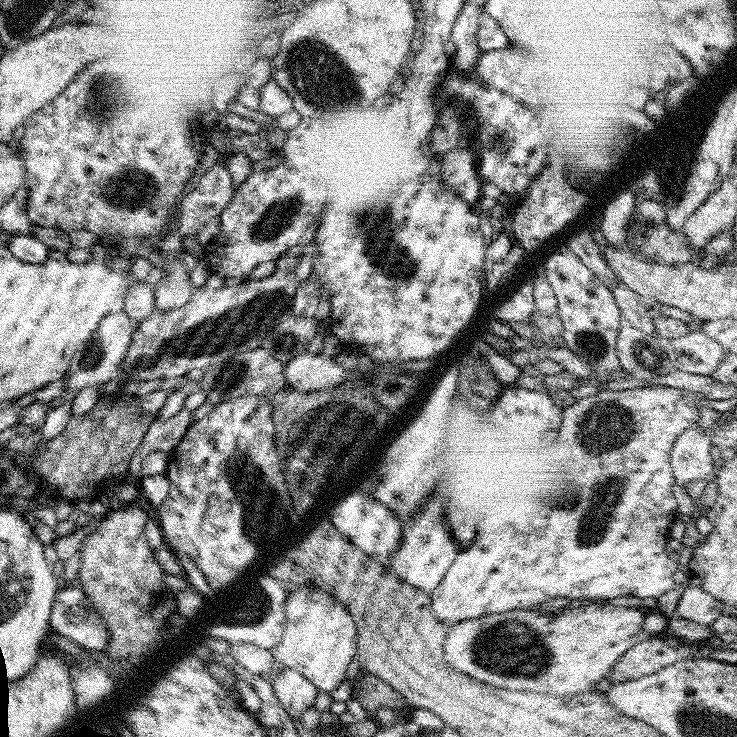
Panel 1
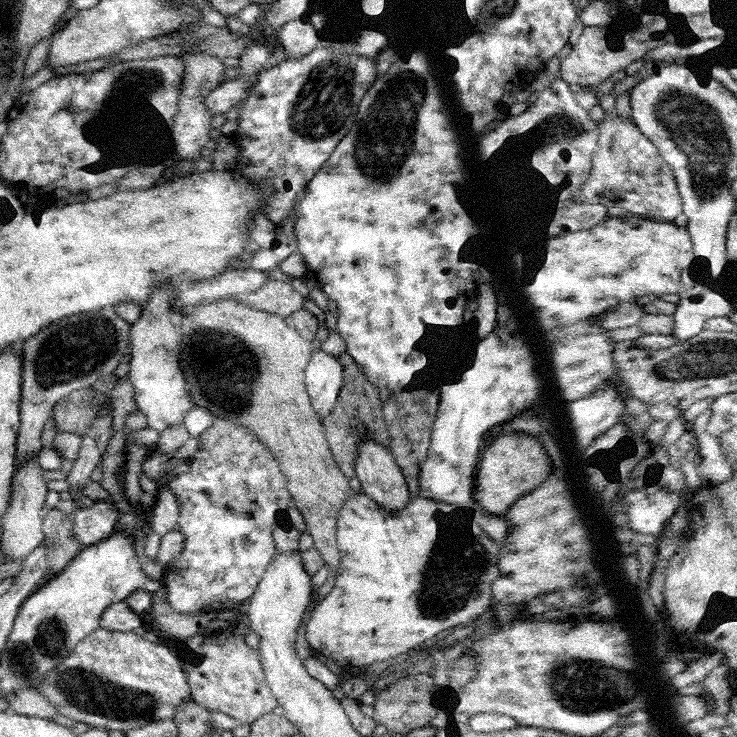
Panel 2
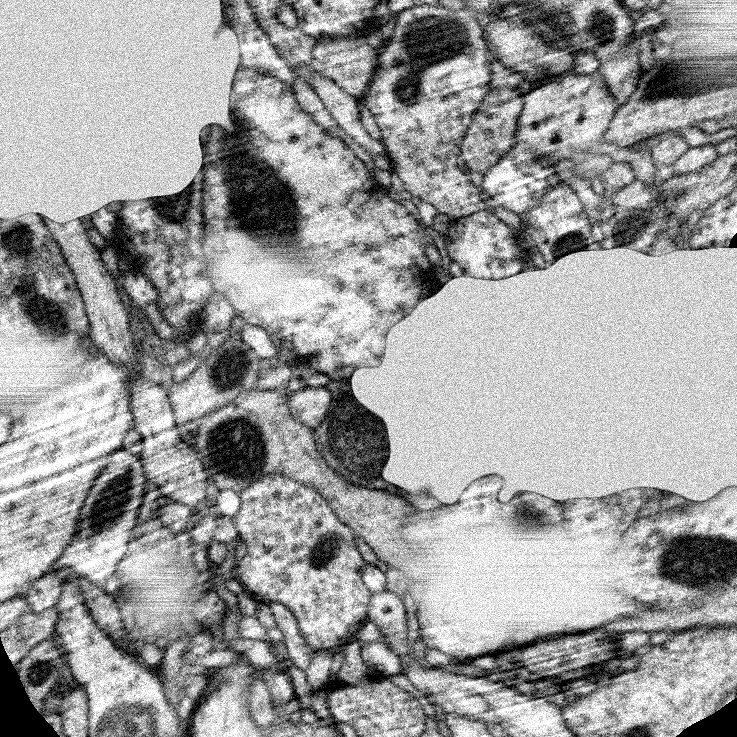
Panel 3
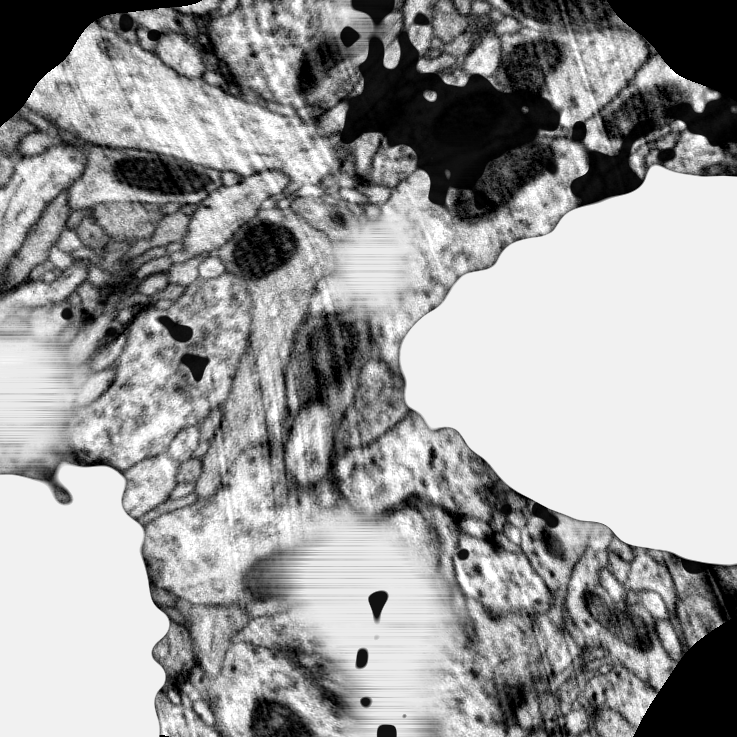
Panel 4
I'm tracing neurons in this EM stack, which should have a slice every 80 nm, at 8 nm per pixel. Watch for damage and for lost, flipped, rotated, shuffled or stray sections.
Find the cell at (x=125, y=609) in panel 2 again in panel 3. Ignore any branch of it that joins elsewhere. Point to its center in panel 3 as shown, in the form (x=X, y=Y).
(x=262, y=705)

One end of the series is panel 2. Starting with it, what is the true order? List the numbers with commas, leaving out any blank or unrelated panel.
2, 4, 3, 1

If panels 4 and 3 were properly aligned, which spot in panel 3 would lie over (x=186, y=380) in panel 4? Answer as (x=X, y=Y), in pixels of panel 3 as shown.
(x=317, y=554)

